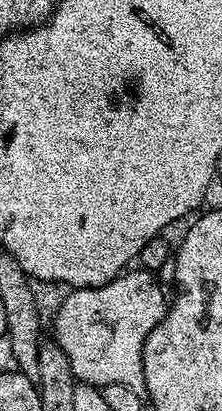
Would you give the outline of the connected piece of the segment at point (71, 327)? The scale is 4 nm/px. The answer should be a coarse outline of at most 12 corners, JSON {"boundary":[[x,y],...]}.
{"boundary":[[146,269],[79,287],[54,335],[79,384],[146,395],[168,298]]}

